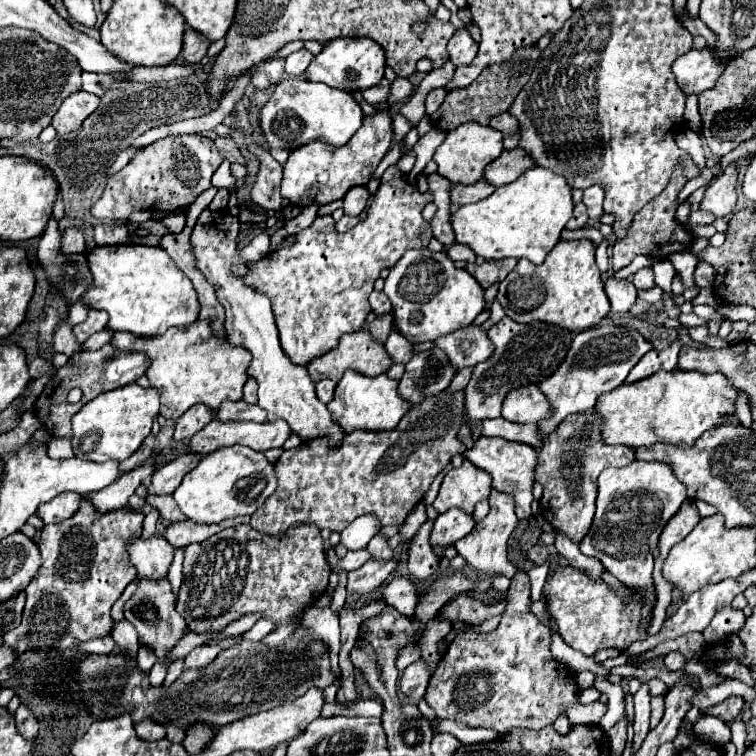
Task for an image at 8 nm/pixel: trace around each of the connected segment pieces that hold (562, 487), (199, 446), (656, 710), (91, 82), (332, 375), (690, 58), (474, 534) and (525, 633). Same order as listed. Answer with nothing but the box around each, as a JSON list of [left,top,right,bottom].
[[535,410,635,542],[187,420,291,454],[649,698,665,730],[83,72,105,98],[307,330,393,382],[671,48,725,96],[453,488,519,578],[425,572,605,730]]

